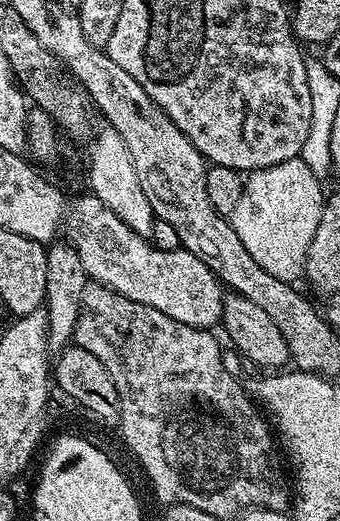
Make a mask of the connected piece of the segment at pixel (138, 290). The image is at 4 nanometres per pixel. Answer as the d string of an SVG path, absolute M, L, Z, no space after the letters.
M85 194L73 212L71 243L77 249L79 258L83 262L86 277L92 278L96 283L105 284L111 290L135 302L146 304L155 310L163 310L167 318L175 318L175 322L183 322L192 328L209 330L214 327L212 324L215 326L221 324L221 311L226 293L215 273L195 254L185 251L182 247L170 252L153 247L146 237L135 234L135 230L131 230L121 221L119 214L103 206L103 202L99 202L99 198L91 194Z

